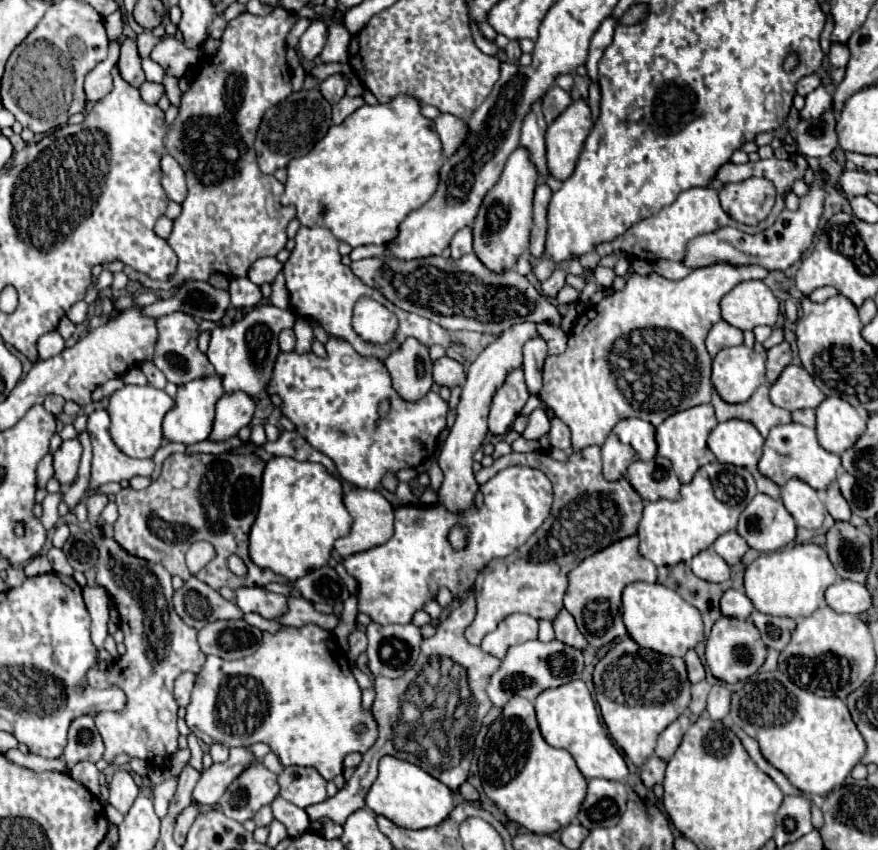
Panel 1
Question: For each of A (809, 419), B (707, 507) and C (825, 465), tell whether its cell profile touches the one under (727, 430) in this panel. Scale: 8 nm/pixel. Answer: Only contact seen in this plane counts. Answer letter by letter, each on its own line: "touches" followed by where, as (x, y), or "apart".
A: apart
B: touches (727, 463)
C: touches (761, 453)

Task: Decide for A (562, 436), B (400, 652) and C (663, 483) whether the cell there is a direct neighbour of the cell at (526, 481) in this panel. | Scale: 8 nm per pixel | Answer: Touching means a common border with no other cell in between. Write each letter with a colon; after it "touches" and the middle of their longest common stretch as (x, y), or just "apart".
A: apart
B: touches (391, 624)
C: apart

